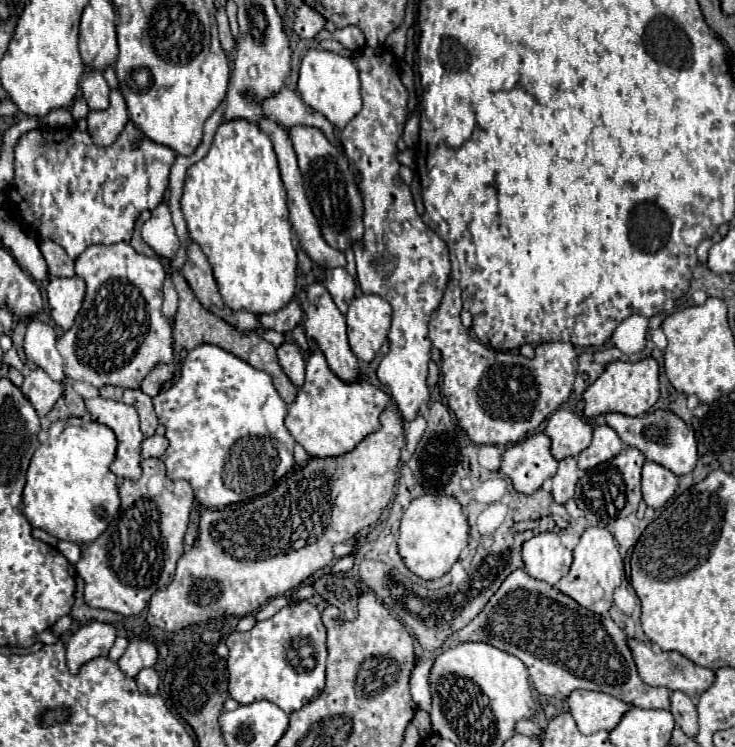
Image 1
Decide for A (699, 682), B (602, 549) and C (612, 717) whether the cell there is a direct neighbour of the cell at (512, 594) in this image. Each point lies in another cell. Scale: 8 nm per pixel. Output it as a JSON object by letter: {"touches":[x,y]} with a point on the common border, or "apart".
{"A":{"touches":[638,672]},"B":{"touches":[579,603]},"C":{"touches":[600,691]}}

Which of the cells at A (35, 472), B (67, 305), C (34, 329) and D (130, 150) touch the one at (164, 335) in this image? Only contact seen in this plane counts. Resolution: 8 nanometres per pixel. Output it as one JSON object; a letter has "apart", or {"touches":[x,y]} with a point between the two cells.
{"A":"apart","B":{"touches":[82,301]},"C":{"touches":[62,358]},"D":{"touches":[101,244]}}

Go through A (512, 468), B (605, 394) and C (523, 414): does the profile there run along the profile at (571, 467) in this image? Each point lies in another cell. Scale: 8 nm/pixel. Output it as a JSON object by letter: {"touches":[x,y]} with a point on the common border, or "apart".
{"A":{"touches":[557,468]},"B":"apart","C":"apart"}

